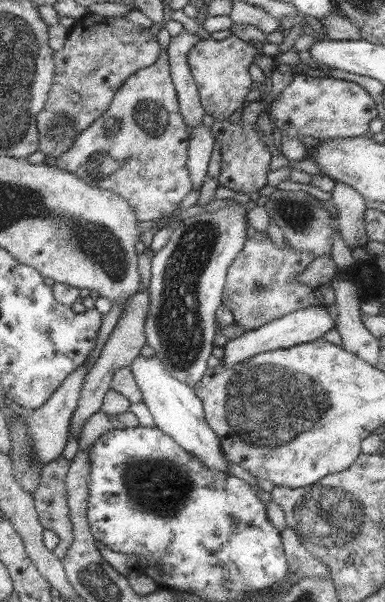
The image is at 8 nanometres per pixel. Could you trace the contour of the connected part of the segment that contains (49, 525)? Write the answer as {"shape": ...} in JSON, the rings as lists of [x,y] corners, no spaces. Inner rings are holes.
{"shape":[[[62,456],[46,462],[42,468],[40,487],[33,493],[38,520],[44,529],[54,531],[59,537],[57,547],[52,551],[63,561],[74,542],[70,509],[67,505],[65,480],[71,462]]]}

